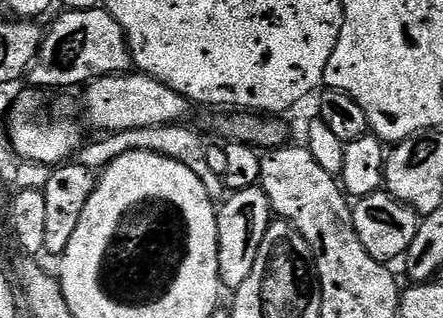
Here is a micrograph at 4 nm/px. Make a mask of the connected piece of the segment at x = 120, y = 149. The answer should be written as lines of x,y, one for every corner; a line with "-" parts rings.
173,124
170,126
151,126
150,128
128,129
121,133
105,135
104,140
83,145
76,154
77,165
84,166
93,172
101,171
117,159
132,151
154,151
155,154
164,155
167,158
178,160
186,168
194,172
204,185
209,187
209,194
213,201
219,201
224,194
223,179
212,172
206,162
207,143
192,130
184,127
184,124

